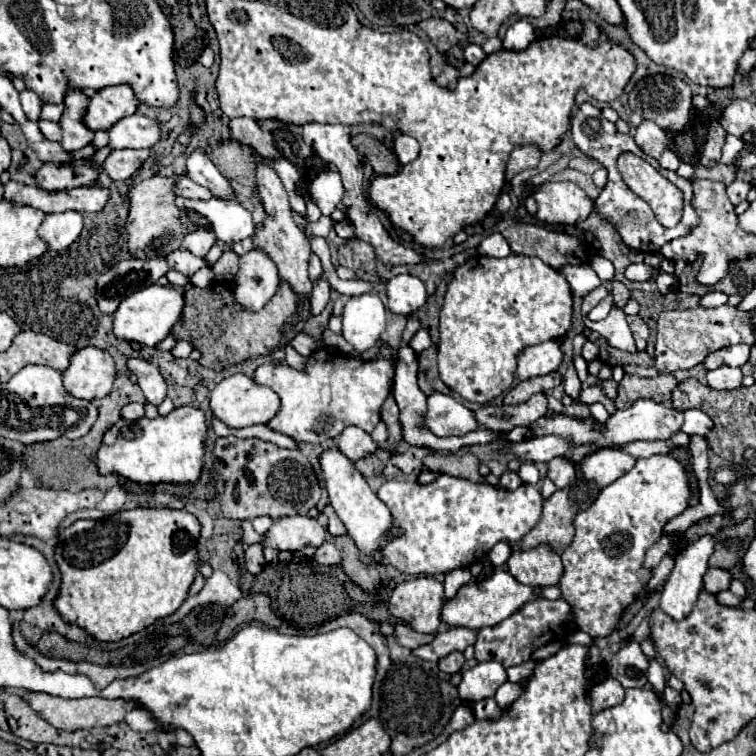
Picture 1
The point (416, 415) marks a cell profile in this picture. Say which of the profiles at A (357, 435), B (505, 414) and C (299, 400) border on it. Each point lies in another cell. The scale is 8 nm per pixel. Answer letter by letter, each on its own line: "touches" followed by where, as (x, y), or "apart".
A: apart
B: touches (502, 431)
C: touches (393, 377)

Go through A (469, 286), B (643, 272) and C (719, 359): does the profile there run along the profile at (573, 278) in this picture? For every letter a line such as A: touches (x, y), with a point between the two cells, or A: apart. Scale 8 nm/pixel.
A: touches (567, 282)
B: apart
C: apart

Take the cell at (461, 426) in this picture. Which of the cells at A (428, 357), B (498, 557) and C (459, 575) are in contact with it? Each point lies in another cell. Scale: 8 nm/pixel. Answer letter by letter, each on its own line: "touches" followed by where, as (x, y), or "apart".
A: touches (437, 391)
B: apart
C: apart

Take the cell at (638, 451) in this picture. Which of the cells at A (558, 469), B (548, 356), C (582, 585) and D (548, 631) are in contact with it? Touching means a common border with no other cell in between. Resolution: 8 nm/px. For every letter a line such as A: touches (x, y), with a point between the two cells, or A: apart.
A: apart
B: apart
C: touches (652, 455)
D: apart

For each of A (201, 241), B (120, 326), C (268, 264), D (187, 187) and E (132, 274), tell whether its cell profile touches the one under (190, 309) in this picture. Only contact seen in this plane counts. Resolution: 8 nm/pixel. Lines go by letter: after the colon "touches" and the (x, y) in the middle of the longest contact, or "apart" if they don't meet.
A: apart
B: touches (180, 315)
C: touches (251, 310)
D: apart
E: apart

